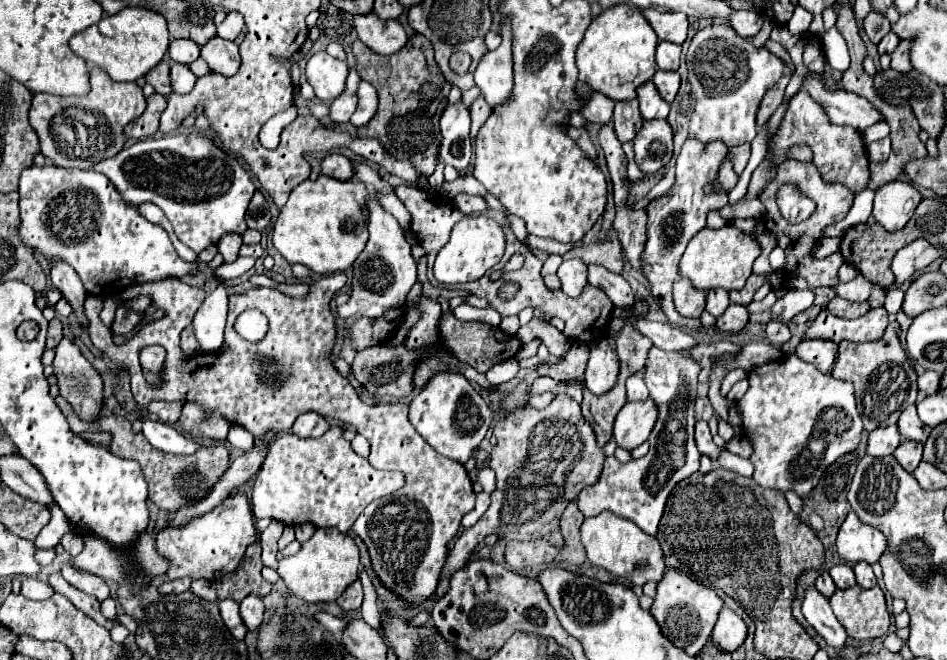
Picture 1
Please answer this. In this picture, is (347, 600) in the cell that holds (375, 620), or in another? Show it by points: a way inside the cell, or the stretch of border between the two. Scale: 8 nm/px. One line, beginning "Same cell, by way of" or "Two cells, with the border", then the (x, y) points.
Two cells, with the border (359, 579), (362, 582), (362, 587), (364, 590), (364, 602), (361, 606), (360, 611)

